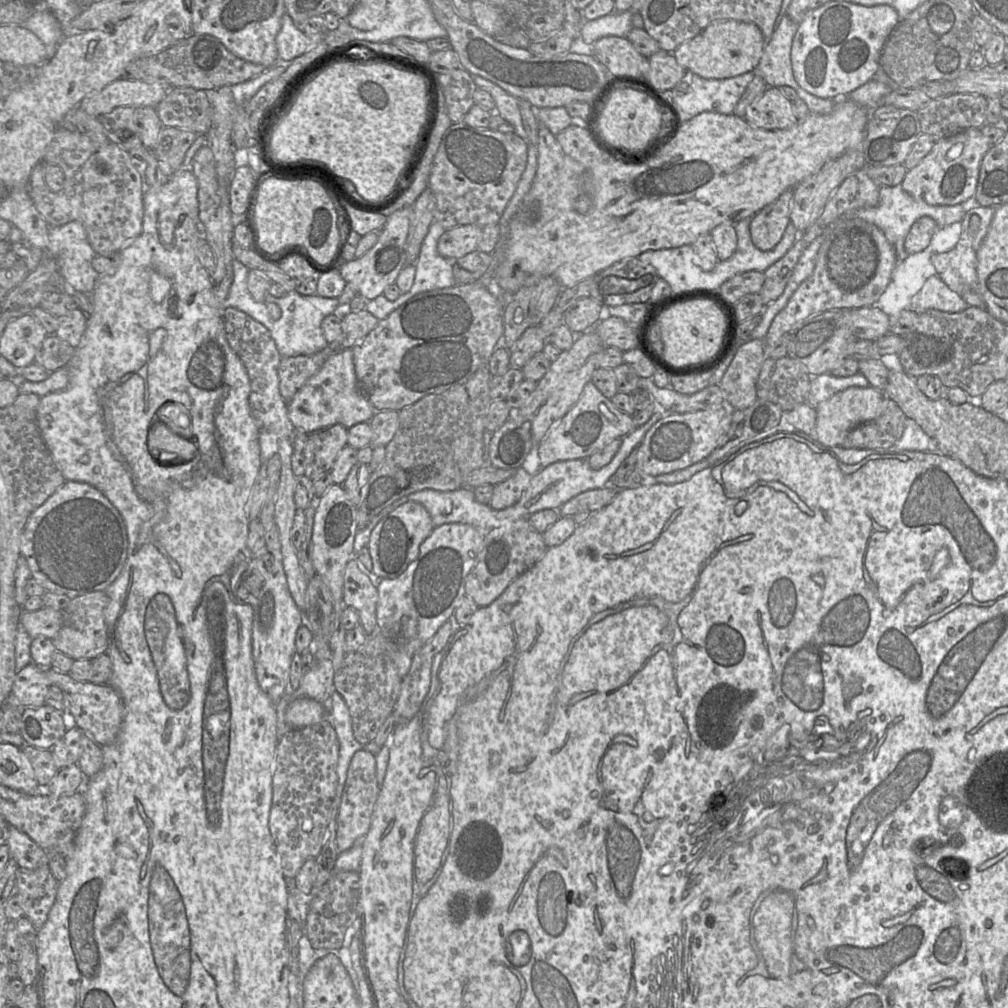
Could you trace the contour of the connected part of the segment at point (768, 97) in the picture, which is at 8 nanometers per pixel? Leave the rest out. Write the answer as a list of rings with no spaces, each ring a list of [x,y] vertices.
[[[770,86],[747,107],[744,119],[754,127],[765,130],[787,129],[798,121],[792,101],[779,87]]]

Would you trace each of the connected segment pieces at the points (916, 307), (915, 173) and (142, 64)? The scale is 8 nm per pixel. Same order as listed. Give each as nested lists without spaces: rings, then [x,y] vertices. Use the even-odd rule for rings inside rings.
[[[936,274],[927,279],[921,290],[912,297],[910,309],[922,313],[930,309],[961,312],[969,306],[961,295],[951,290]]]
[[[969,128],[955,135],[936,140],[930,153],[914,168],[908,170],[901,183],[903,189],[918,201],[929,205],[956,205],[975,196],[980,174],[980,165],[983,157],[991,148],[988,139],[982,134],[981,129]]]
[[[190,34],[157,54],[131,61],[125,67],[122,78],[145,82],[166,81],[172,87],[208,90],[237,85],[260,75],[267,68],[237,57],[212,35]]]

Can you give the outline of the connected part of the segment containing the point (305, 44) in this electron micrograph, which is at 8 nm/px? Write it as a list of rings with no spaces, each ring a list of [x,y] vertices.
[[[285,13],[281,19],[281,29],[275,39],[278,59],[291,61],[318,45],[324,36],[307,37],[294,25],[291,17]]]

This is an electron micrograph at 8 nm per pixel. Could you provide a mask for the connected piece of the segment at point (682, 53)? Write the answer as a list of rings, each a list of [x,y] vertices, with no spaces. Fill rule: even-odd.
[[[728,19],[710,23],[697,36],[679,45],[672,54],[686,71],[705,79],[726,79],[753,72],[764,47],[765,38],[756,24]]]

